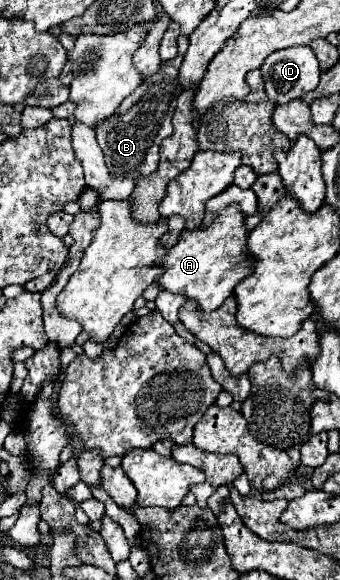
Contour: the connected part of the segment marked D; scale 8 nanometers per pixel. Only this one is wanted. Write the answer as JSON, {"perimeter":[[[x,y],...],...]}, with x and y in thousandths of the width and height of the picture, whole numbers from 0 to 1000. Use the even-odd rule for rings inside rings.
{"perimeter":[[[853,81],[806,88],[771,112],[782,160],[812,181],[835,181],[935,150],[941,116],[924,88],[894,81]]]}

